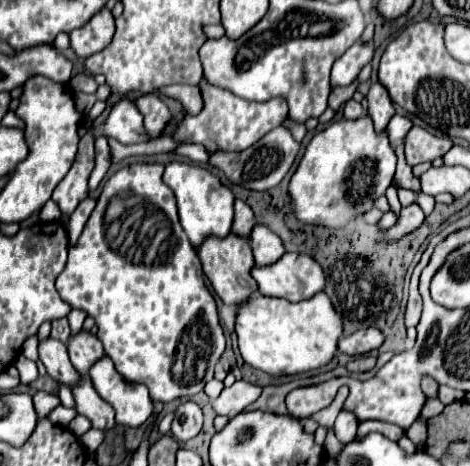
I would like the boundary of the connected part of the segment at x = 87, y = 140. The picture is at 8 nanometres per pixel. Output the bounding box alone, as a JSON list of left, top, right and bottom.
[53,130,95,214]

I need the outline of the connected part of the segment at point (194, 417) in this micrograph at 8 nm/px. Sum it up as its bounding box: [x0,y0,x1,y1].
[171,400,203,442]

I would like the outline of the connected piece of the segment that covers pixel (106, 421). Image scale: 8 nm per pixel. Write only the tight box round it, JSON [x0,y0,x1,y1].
[73,376,115,430]

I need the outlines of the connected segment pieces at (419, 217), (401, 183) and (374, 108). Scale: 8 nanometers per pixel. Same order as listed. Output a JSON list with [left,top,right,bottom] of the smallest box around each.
[[377,204,425,243],[395,142,419,192],[367,82,395,132]]

